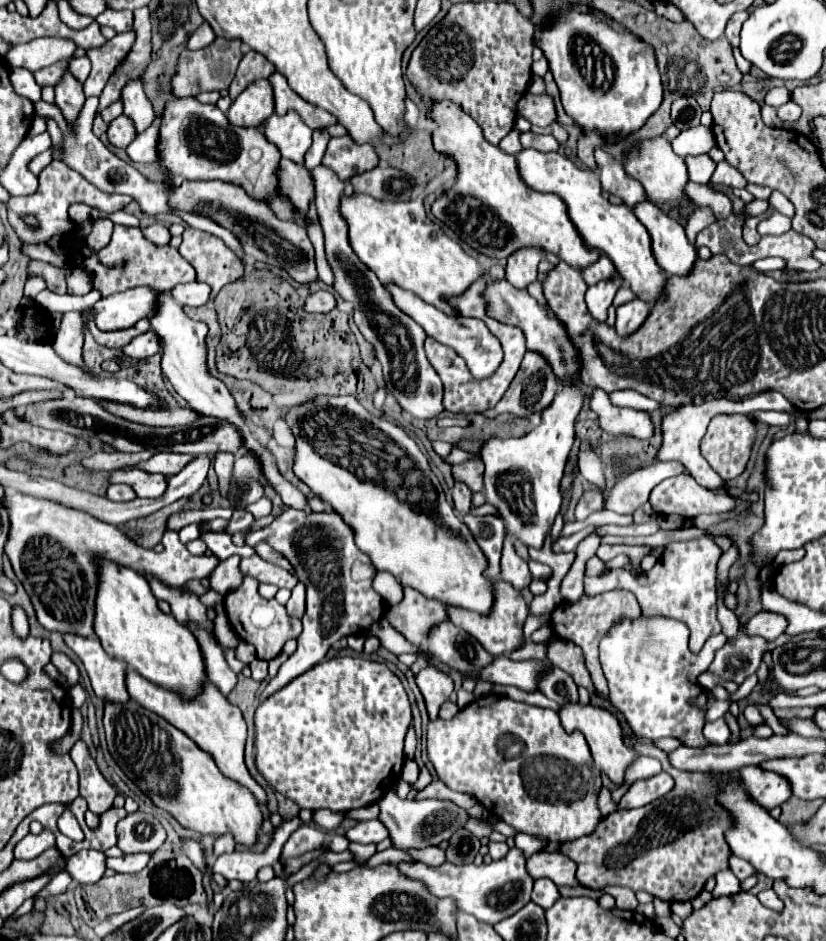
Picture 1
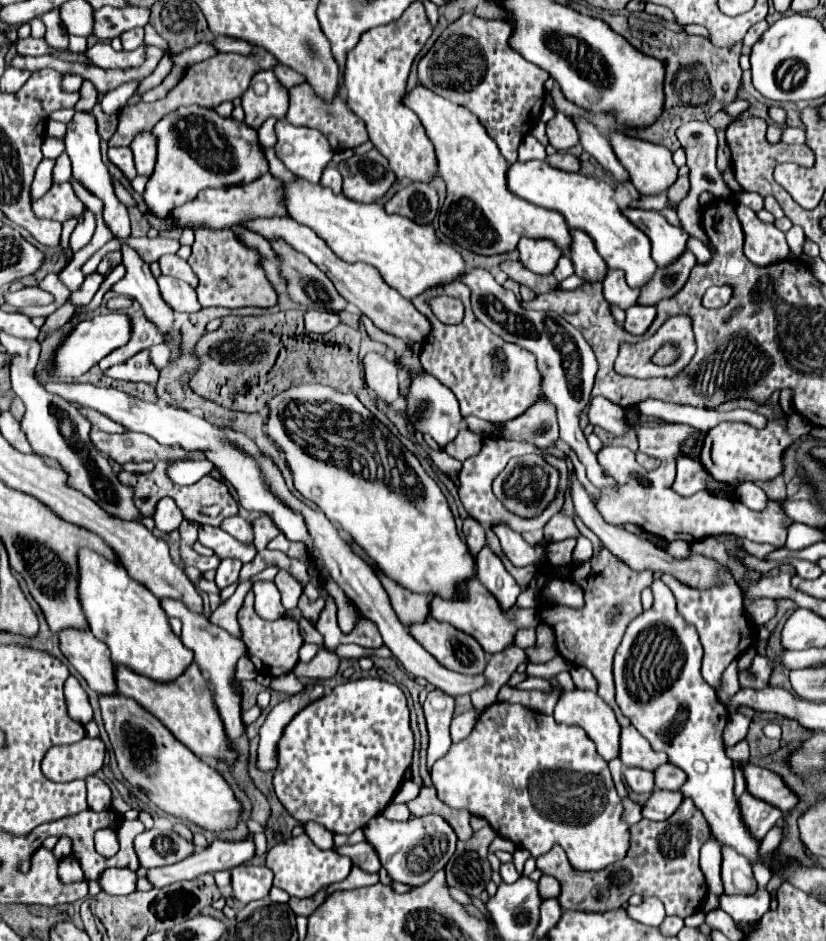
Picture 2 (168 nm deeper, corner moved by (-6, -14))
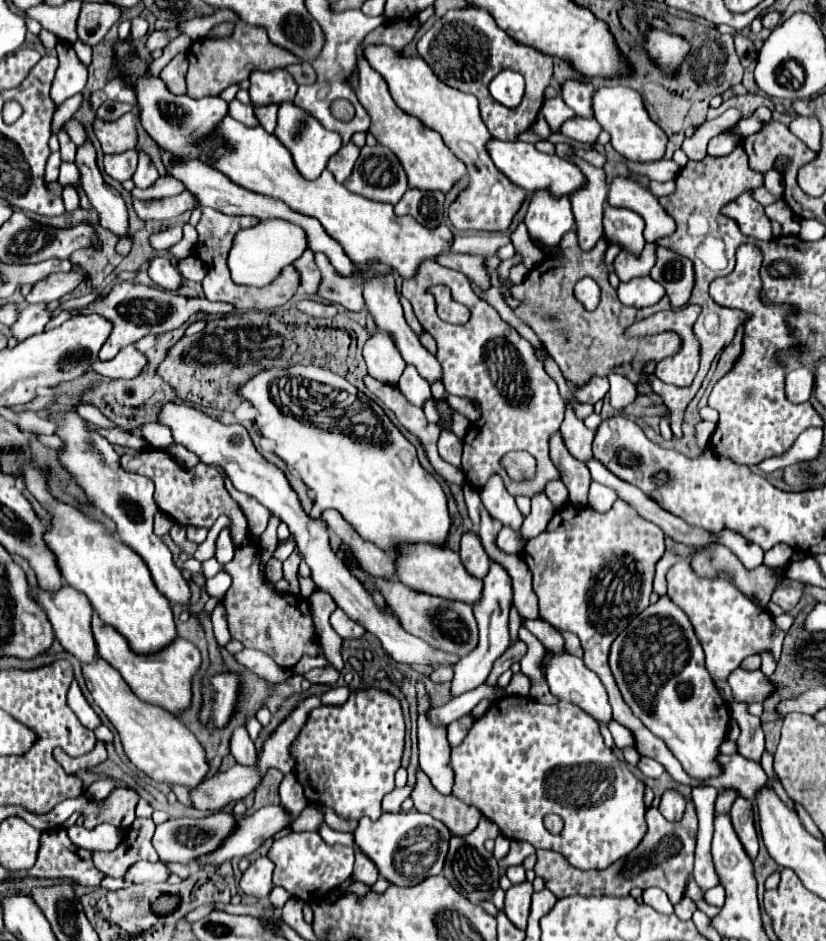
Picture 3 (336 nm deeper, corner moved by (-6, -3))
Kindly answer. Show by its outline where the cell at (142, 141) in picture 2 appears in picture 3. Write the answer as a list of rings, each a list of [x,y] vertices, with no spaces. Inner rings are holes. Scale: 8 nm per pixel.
[[[140,149],[138,153],[140,153],[138,155],[138,169],[136,169],[132,179],[134,179],[136,187],[146,189],[146,187],[150,187],[158,179],[158,169],[154,167],[154,163],[152,163],[152,159],[150,159],[150,155],[146,151]]]

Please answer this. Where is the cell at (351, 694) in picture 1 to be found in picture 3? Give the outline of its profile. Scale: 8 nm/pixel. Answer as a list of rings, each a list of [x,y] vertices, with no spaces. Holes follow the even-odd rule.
[[[376,687],[352,689],[344,705],[320,705],[312,709],[306,725],[290,747],[296,779],[306,791],[310,791],[304,793],[304,797],[308,797],[310,803],[334,809],[342,819],[360,819],[364,815],[372,821],[378,819],[382,815],[382,797],[394,789],[394,773],[400,767],[404,753],[404,735],[406,725],[400,701],[392,693]]]

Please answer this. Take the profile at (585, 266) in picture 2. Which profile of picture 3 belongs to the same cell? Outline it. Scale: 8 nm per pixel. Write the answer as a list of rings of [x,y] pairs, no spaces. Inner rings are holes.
[[[572,157],[572,161],[580,165],[582,173],[588,179],[584,189],[570,195],[570,201],[576,221],[578,245],[582,251],[590,251],[602,239],[602,209],[604,209],[604,199],[608,195],[608,187],[602,169],[586,165],[586,161],[578,157]]]

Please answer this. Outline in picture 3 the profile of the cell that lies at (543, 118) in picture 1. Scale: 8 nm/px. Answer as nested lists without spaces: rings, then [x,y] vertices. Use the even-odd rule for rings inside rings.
[[[572,117],[560,125],[558,133],[562,133],[564,137],[568,137],[570,141],[576,141],[576,143],[594,143],[600,131],[602,131],[602,127],[598,125],[596,119]]]

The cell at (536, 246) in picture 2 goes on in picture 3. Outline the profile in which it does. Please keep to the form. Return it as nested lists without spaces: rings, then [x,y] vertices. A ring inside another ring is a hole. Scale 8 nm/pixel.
[[[546,191],[534,193],[524,223],[528,227],[530,237],[538,241],[538,245],[558,247],[564,233],[568,233],[574,225],[570,201],[566,197],[554,199]]]

